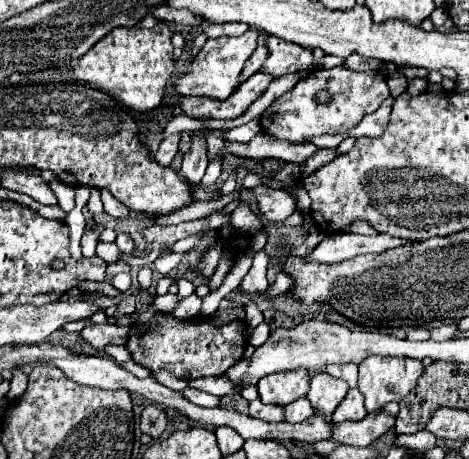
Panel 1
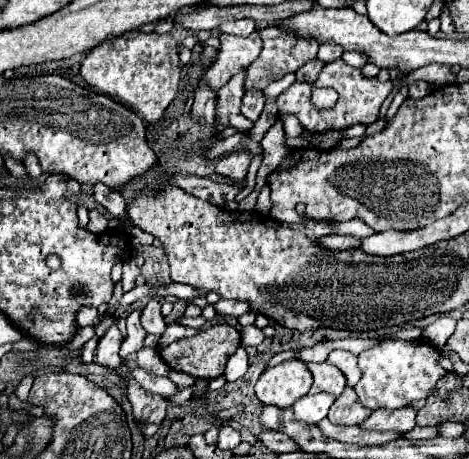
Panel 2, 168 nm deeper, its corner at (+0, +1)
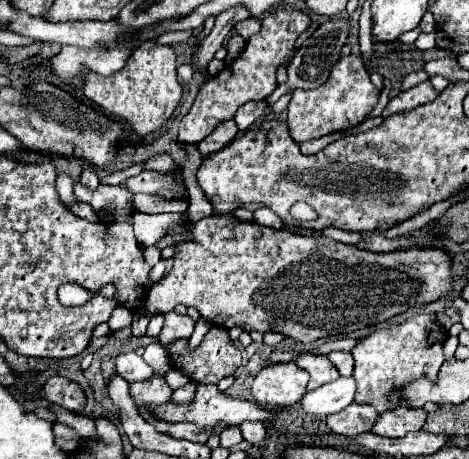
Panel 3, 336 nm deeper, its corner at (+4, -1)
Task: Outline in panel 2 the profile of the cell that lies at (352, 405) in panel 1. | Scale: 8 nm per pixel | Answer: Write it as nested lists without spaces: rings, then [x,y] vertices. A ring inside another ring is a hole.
[[[351,386],[345,388],[345,392],[333,402],[333,408],[329,410],[329,420],[333,424],[345,424],[345,426],[357,426],[361,424],[371,410],[367,410],[359,400]]]

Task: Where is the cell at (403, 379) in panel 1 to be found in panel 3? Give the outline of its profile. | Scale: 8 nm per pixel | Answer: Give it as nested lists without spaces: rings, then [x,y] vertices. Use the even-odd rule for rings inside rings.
[[[417,314],[417,318],[409,318],[401,324],[393,324],[389,328],[371,332],[361,338],[351,350],[355,358],[353,378],[357,382],[355,402],[371,404],[379,414],[399,404],[399,388],[407,382],[413,382],[421,376],[429,376],[431,380],[437,376],[445,356],[443,342],[447,338],[447,328],[441,326],[435,314]]]

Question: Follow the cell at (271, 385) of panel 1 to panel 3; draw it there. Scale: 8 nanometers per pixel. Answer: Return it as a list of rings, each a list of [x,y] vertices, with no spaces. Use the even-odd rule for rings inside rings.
[[[295,362],[265,366],[253,382],[253,398],[263,406],[291,406],[297,404],[307,392],[309,374]]]

